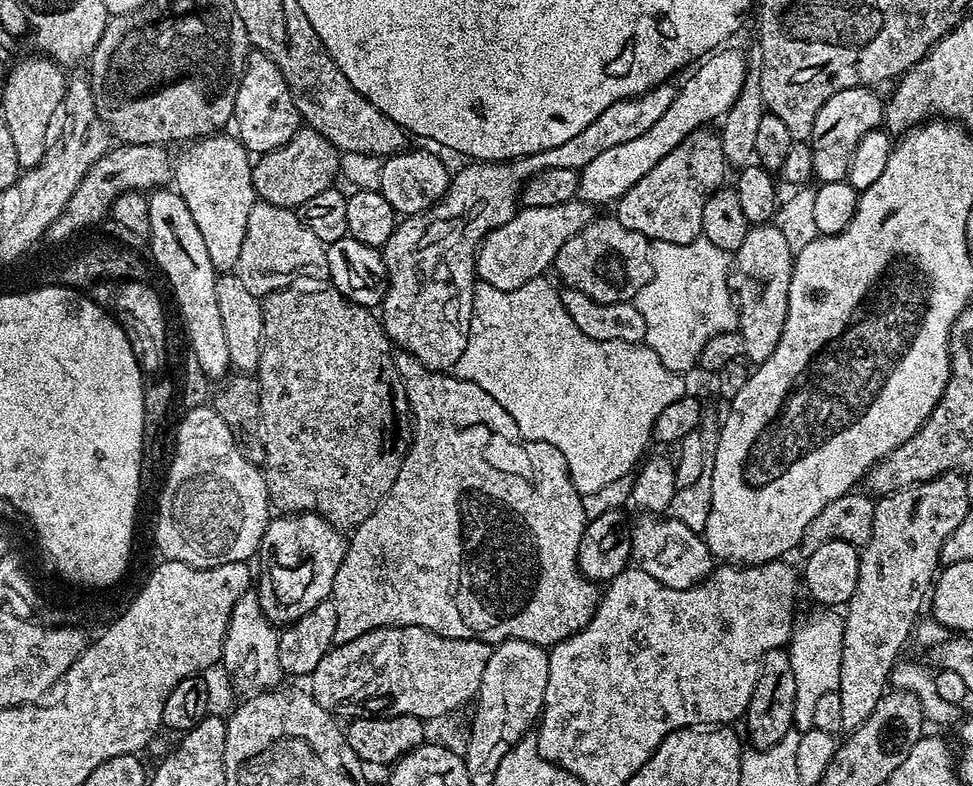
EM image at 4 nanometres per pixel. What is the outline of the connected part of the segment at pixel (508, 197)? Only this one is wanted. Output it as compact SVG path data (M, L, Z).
M669 82L653 88L651 92L646 92L643 96L616 100L610 106L606 106L606 110L602 110L602 114L598 114L598 118L594 118L594 122L590 122L586 130L574 134L574 138L569 138L558 146L550 146L550 150L520 156L516 160L507 162L468 162L465 163L465 168L460 168L457 172L455 169L454 175L448 181L447 196L428 212L403 217L382 249L384 265L388 271L388 289L378 316L384 325L384 332L388 335L389 341L397 349L418 358L420 365L430 372L447 373L455 369L458 358L462 358L462 350L466 350L468 331L472 321L474 294L478 283L476 252L489 232L493 232L498 226L506 226L506 222L510 222L510 218L516 216L525 184L544 170L580 172L607 149L613 149L622 142L633 141L634 138L641 137L669 109L677 89L675 83Z

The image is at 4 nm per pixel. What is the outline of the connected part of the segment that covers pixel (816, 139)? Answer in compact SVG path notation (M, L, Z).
M851 88L838 90L838 94L830 94L822 110L818 110L818 118L814 118L814 130L810 147L812 149L812 170L820 184L829 184L839 180L847 181L848 171L852 168L852 159L856 156L856 147L884 123L885 101L880 100L879 91L872 88Z

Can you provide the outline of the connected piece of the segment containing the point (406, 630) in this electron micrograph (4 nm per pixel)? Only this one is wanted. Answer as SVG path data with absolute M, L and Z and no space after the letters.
M422 626L379 628L366 634L358 634L358 638L345 644L333 646L313 670L310 691L314 702L318 702L318 706L330 713L335 713L336 708L344 708L347 704L360 704L363 700L374 699L375 696L389 696L397 713L431 722L439 716L448 716L451 712L458 711L467 700L468 703L475 701L480 690L482 673L486 671L486 662L490 662L491 653L490 645L481 640L446 638Z

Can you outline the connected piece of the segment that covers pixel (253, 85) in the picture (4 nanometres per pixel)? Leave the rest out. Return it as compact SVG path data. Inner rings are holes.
M249 51L242 82L238 86L238 98L234 98L234 128L235 124L235 135L252 154L284 148L302 126L290 86L286 86L286 78L282 78L282 70L278 70L278 66L274 66L274 62L264 52Z

